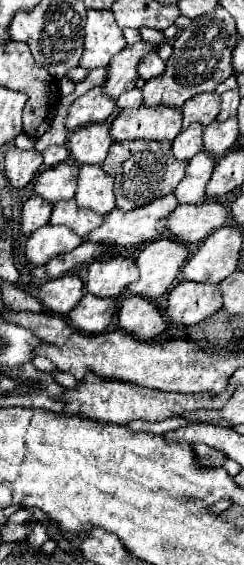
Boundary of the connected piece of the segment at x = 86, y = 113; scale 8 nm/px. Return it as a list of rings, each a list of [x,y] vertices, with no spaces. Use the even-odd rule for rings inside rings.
[[[97,86],[71,102],[65,126],[69,132],[73,132],[75,128],[81,128],[85,124],[105,122],[113,110],[115,110],[115,102],[107,100],[105,94],[101,94],[101,88]]]

